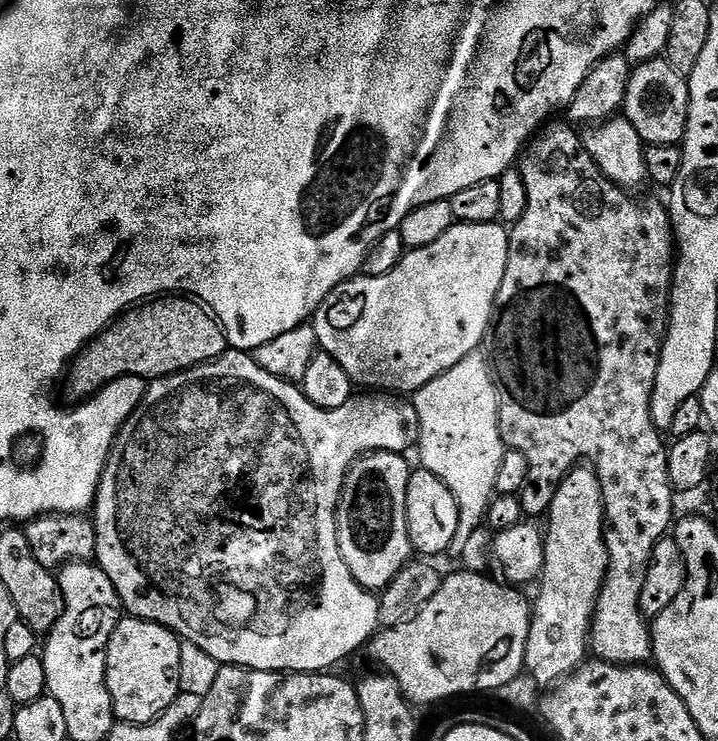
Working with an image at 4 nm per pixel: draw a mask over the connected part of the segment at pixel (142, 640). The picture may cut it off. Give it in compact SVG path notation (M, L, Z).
M122 618L116 623L106 654L106 686L110 690L114 714L120 724L149 724L176 701L181 693L178 670L181 643L176 633L149 620Z

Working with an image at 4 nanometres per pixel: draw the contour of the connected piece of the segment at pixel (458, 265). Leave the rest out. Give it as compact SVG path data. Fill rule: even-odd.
M457 222L452 225L450 230L446 230L446 234L442 234L442 238L438 238L438 242L434 242L434 246L422 246L405 251L402 262L398 266L394 266L394 270L390 270L390 274L353 276L351 280L334 289L316 311L314 327L317 345L326 354L330 354L330 358L334 358L334 362L338 362L338 366L342 366L342 370L346 370L353 385L360 387L361 384L364 387L361 389L379 390L384 394L415 394L422 386L426 386L426 382L434 382L434 378L438 378L444 372L449 372L454 366L458 366L458 362L462 362L462 358L477 351L485 343L492 322L492 308L496 305L496 295L502 286L502 278L506 274L509 239L509 229L500 222L495 224L461 224Z

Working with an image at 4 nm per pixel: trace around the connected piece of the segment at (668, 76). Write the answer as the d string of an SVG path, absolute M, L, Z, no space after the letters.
M667 59L651 60L633 67L628 97L622 114L638 130L645 145L674 144L679 145L686 134L688 125L688 82L685 76L678 74Z

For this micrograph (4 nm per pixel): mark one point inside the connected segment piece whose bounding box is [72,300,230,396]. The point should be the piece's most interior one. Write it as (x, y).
(173, 337)

